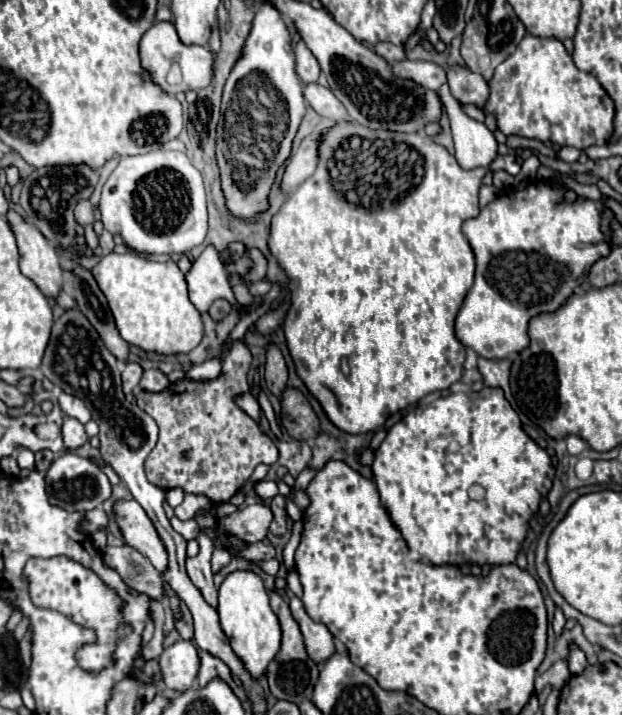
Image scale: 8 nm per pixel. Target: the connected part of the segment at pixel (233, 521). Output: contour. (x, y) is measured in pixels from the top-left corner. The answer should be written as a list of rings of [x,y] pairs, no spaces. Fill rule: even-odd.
[[[254,504],[220,518],[218,528],[220,532],[232,534],[244,542],[260,542],[266,538],[272,520],[274,514],[266,504]]]

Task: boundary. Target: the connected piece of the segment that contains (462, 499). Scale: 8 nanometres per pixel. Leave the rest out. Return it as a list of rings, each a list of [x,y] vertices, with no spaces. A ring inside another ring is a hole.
[[[484,386],[480,392],[458,392],[458,394],[440,396],[428,404],[418,404],[414,410],[408,410],[402,416],[402,420],[396,422],[388,430],[388,434],[386,434],[384,442],[380,444],[380,448],[376,450],[376,456],[372,462],[372,474],[374,474],[378,494],[380,494],[380,502],[382,502],[384,510],[388,512],[392,524],[404,536],[414,558],[426,562],[428,566],[458,566],[458,568],[464,564],[478,564],[478,566],[490,566],[490,568],[500,566],[500,564],[514,564],[516,556],[528,536],[530,520],[538,514],[540,500],[546,498],[552,488],[554,472],[556,470],[552,466],[550,456],[532,438],[528,438],[518,414],[512,410],[508,400],[504,398],[504,392],[500,388],[488,388],[488,386]]]

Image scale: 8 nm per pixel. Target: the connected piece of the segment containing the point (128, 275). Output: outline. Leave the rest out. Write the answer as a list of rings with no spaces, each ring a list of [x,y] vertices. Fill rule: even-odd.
[[[110,252],[92,268],[92,274],[108,300],[120,336],[128,344],[162,356],[188,354],[200,344],[202,318],[188,298],[186,280],[176,262],[150,262],[134,254]]]

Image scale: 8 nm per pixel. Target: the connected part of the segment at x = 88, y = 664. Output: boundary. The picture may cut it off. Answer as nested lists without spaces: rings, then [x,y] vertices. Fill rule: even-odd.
[[[66,556],[48,560],[32,558],[24,568],[24,580],[30,588],[30,598],[38,608],[58,610],[60,614],[66,614],[72,622],[92,628],[96,632],[96,642],[86,644],[76,652],[76,660],[86,672],[98,674],[98,670],[110,668],[114,664],[114,650],[118,642],[126,634],[130,634],[130,626],[126,626],[120,616],[122,598],[118,598],[118,594],[114,594],[114,590],[110,590],[110,586],[106,586],[106,582],[98,578],[98,574],[86,570],[86,566]]]

